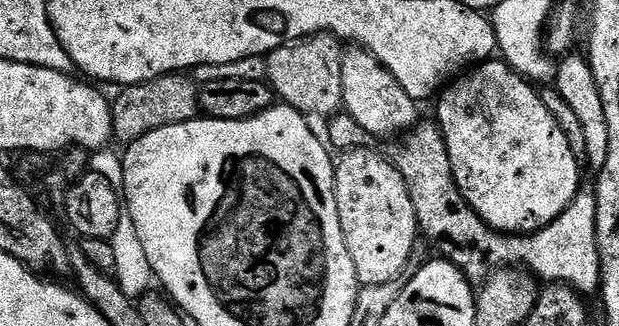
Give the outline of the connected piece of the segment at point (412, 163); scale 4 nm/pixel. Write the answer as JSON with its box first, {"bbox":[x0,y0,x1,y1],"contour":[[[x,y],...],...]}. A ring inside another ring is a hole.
{"bbox":[391,122,600,297],"contour":[[[418,122],[401,141],[391,154],[391,162],[405,179],[420,234],[424,238],[426,235],[437,250],[434,252],[458,267],[470,284],[480,285],[493,271],[512,267],[524,269],[546,284],[565,284],[585,297],[600,288],[596,194],[578,190],[571,205],[555,221],[528,235],[506,235],[488,227],[459,193],[441,128],[436,122]]]}

